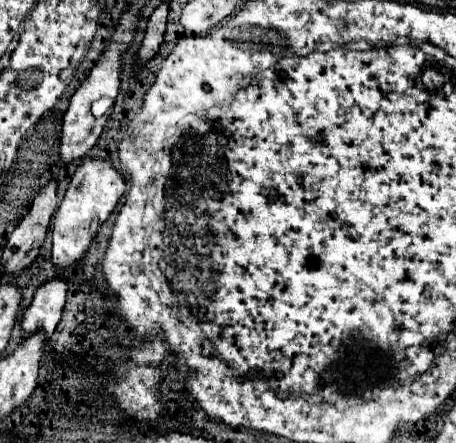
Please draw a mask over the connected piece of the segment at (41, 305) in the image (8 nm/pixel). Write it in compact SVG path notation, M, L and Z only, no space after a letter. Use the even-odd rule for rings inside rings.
M52 279L44 283L36 291L30 307L24 311L24 317L20 323L24 337L30 337L42 331L46 339L50 339L62 317L64 301L66 301L66 281Z

